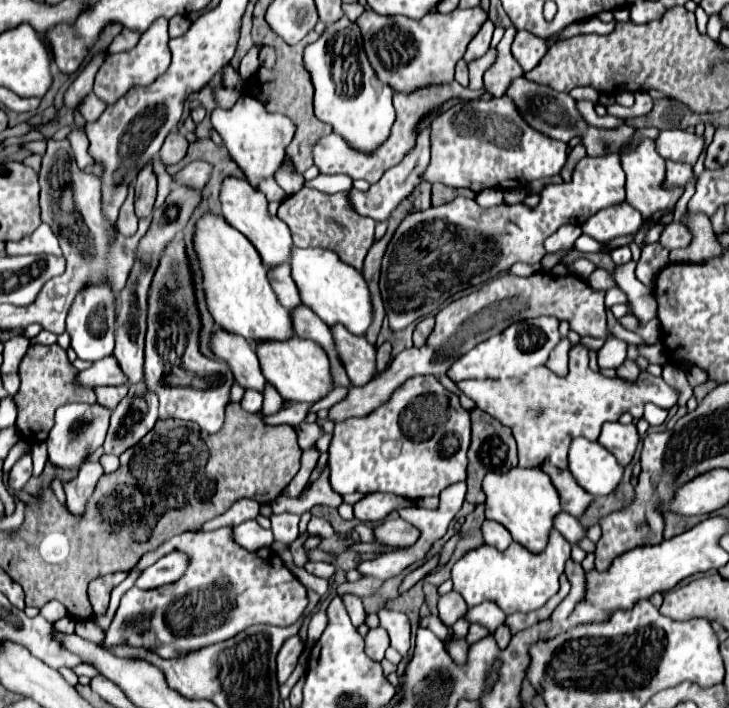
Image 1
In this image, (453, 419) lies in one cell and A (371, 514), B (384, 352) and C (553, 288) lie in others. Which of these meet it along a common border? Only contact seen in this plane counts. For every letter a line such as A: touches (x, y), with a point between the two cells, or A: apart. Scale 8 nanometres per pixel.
A: touches (391, 494)
B: apart
C: touches (388, 400)

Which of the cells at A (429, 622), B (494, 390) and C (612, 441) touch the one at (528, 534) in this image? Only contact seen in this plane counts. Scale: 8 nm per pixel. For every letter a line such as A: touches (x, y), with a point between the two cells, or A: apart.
A: apart
B: touches (529, 467)
C: apart

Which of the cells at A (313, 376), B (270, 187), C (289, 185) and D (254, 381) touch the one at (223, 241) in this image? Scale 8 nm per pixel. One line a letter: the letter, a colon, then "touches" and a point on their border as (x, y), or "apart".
A: touches (275, 339)
B: apart
C: apart
D: touches (237, 334)

